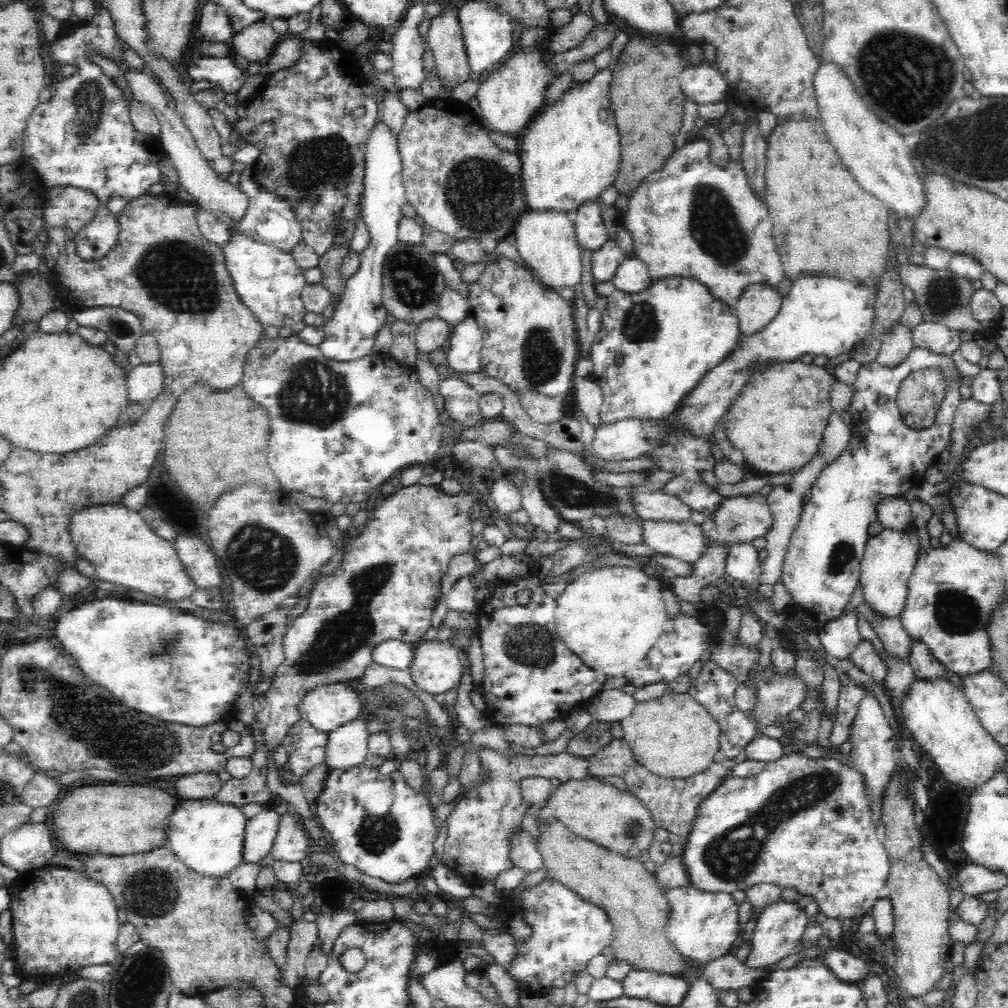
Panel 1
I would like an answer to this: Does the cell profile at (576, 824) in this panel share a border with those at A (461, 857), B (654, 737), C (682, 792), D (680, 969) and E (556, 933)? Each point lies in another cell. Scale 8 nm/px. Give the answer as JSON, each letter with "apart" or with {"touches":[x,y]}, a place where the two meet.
{"A":{"touches":[572,780]},"B":"apart","C":{"touches":[645,806]},"D":{"touches":[587,838]},"E":"apart"}

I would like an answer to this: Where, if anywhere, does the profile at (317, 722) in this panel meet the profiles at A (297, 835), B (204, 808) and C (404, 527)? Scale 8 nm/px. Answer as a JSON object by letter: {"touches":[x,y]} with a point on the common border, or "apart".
{"A":"apart","B":"apart","C":{"touches":[311,689]}}

